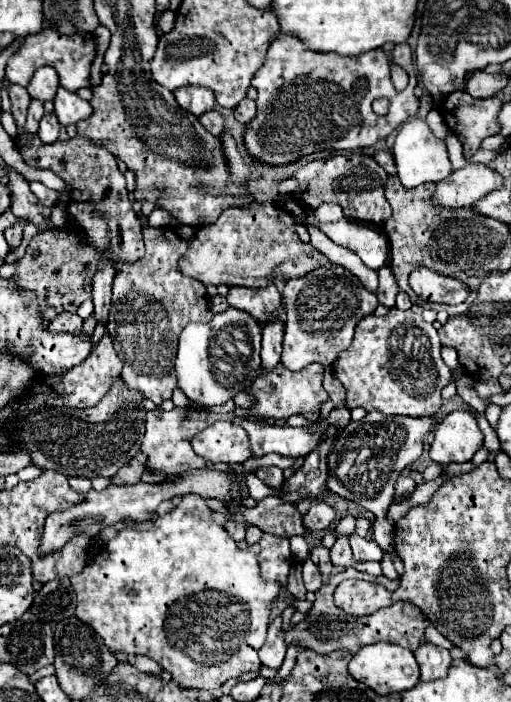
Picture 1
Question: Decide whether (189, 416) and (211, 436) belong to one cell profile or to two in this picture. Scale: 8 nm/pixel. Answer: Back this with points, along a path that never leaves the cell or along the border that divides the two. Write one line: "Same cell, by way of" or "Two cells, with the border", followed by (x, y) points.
Two cells, with the border (221, 420), (208, 425), (207, 428), (196, 433), (192, 437), (191, 446), (197, 456), (208, 460), (210, 463), (227, 463), (228, 465)

